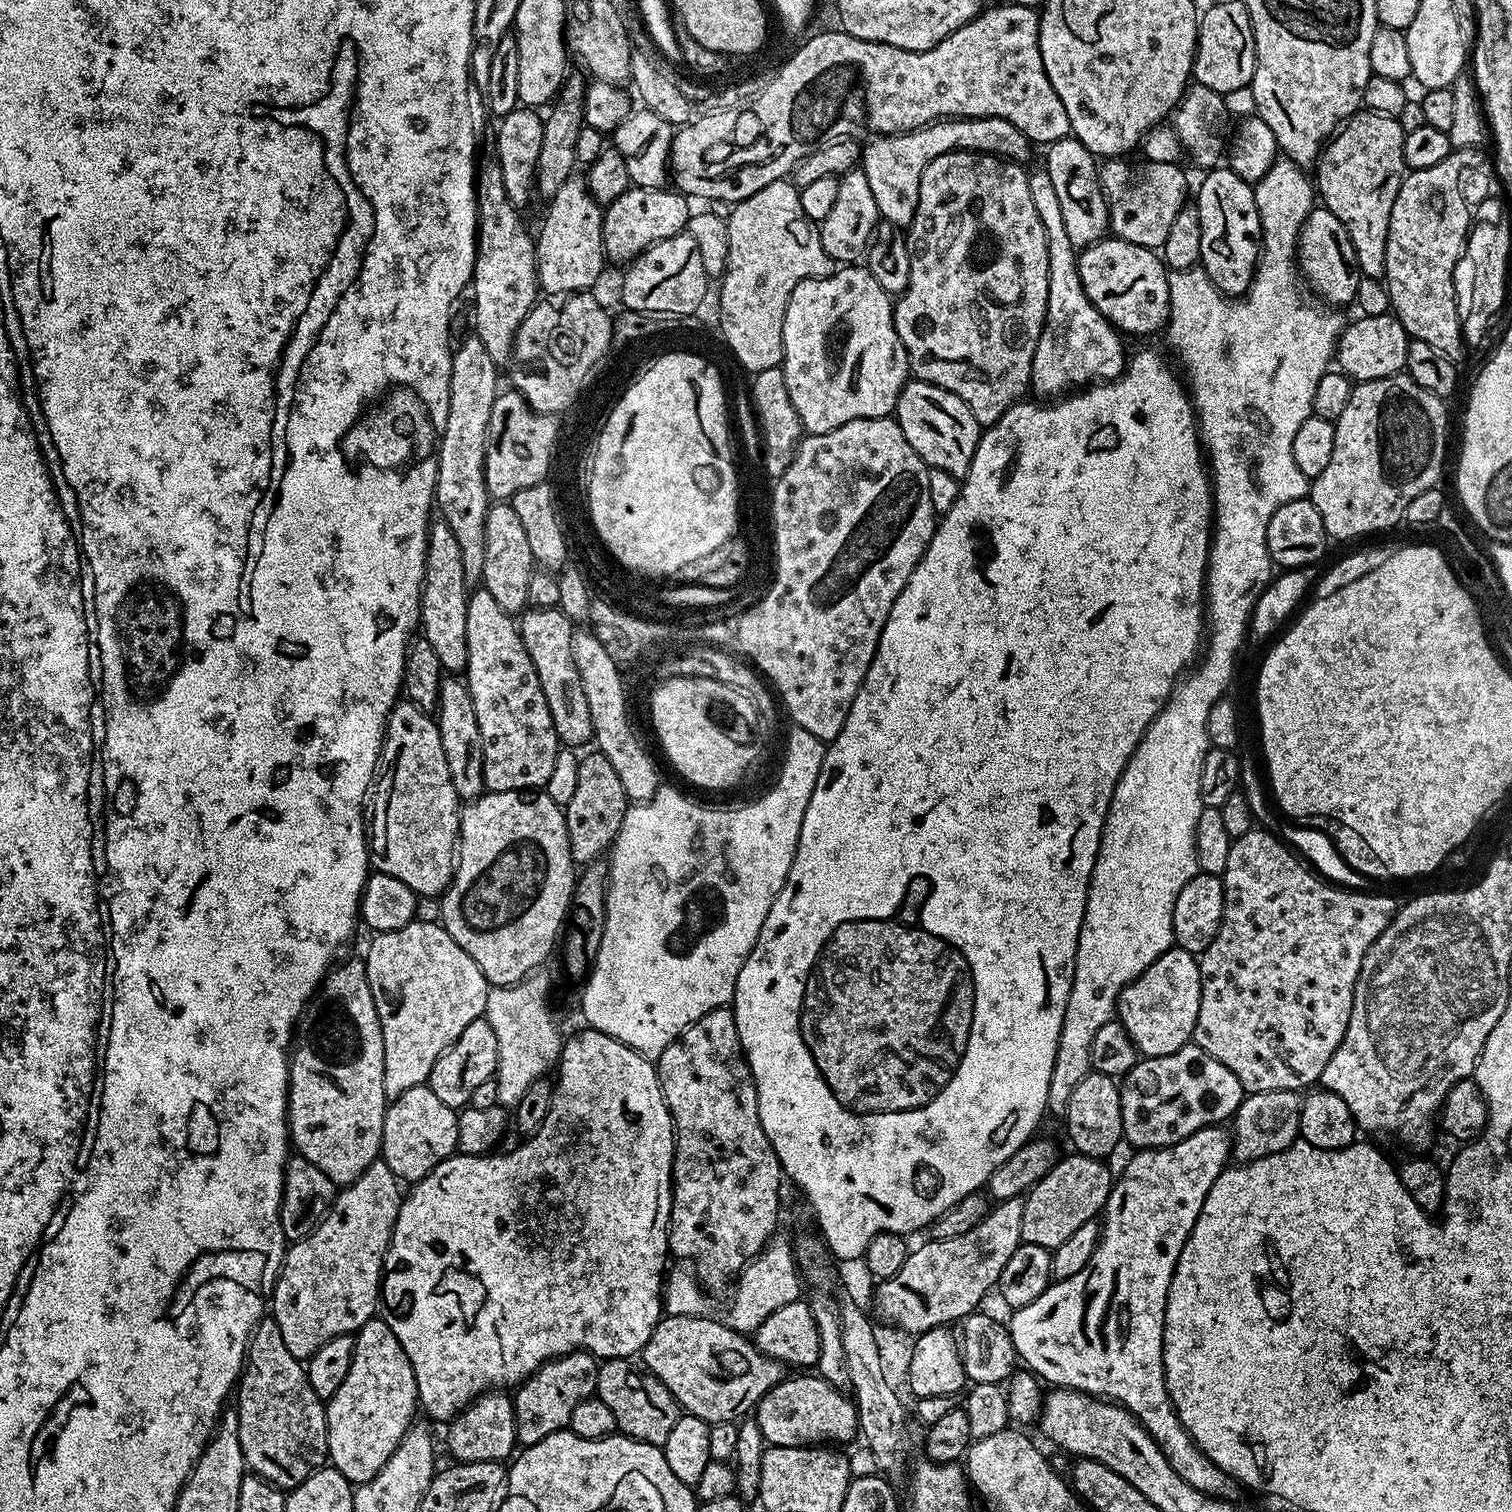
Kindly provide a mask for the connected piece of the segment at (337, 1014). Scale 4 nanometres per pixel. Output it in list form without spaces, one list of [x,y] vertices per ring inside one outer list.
[[[363,959],[337,963],[309,1000],[294,1029],[294,1047],[288,1061],[288,1131],[291,1147],[338,1186],[353,1184],[380,1156],[386,1107],[383,1077],[382,1026]]]

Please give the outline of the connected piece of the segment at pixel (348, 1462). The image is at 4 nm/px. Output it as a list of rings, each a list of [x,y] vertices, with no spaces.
[[[382,1318],[366,1321],[355,1333],[355,1338],[350,1374],[346,1374],[346,1382],[338,1386],[338,1394],[327,1401],[326,1407],[331,1467],[338,1469],[353,1485],[358,1485],[374,1478],[374,1474],[386,1466],[396,1443],[402,1442],[407,1428],[414,1423],[412,1415],[418,1412],[414,1403],[418,1386],[412,1376],[410,1358],[406,1358],[402,1350],[402,1342],[394,1338],[394,1330],[390,1330]]]

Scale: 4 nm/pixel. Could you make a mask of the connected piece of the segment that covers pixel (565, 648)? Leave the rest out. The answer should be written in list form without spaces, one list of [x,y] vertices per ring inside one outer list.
[[[529,607],[519,617],[518,627],[522,642],[530,654],[530,662],[534,662],[542,694],[546,694],[546,706],[550,706],[556,739],[561,745],[573,750],[579,749],[579,744],[584,744],[587,740],[589,743],[594,733],[590,722],[590,705],[586,703],[586,690],[582,690],[582,678],[574,666],[574,623],[559,607]]]

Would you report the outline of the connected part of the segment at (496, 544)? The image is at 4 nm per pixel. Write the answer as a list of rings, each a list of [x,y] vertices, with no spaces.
[[[493,503],[486,514],[486,562],[484,563],[482,587],[493,595],[498,606],[502,606],[502,610],[520,614],[529,607],[527,595],[533,571],[534,561],[530,550],[530,541],[526,539],[526,529],[522,527],[522,521],[519,520],[518,514],[514,514],[511,503]]]

